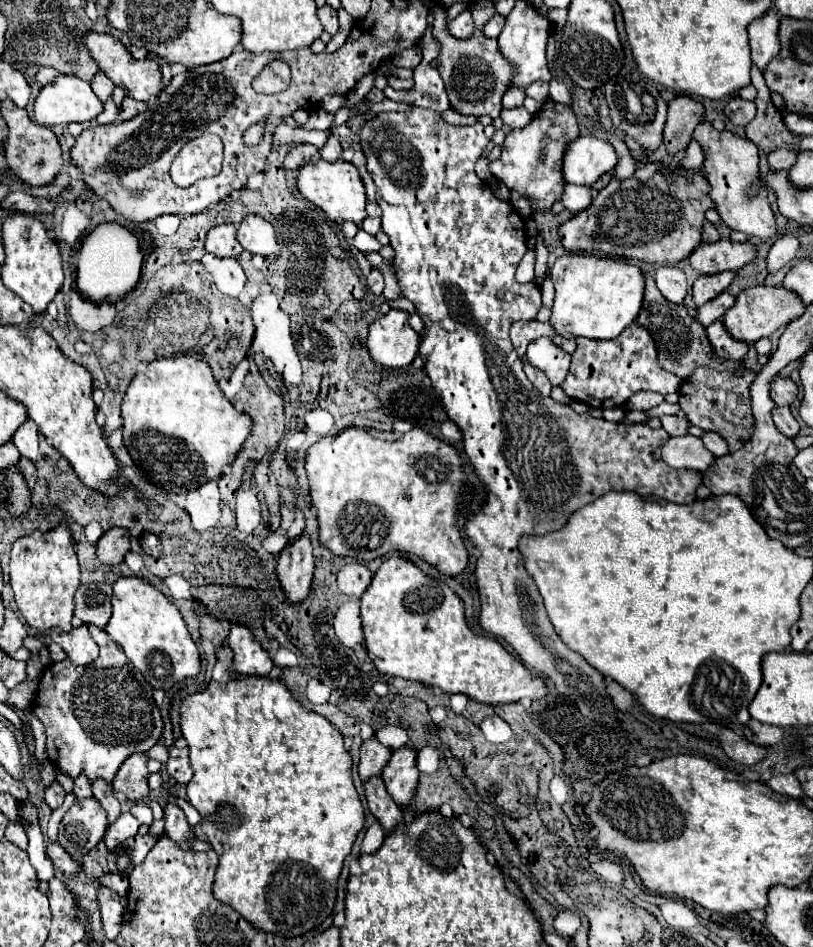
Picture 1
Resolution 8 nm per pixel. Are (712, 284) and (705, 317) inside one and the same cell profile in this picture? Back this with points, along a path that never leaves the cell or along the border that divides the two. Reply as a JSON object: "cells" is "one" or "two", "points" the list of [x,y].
{"cells":"two","points":[[697,308],[699,308],[701,305],[706,305],[709,301],[715,299],[715,297],[718,297],[720,294],[723,294],[725,291],[728,291]]}

